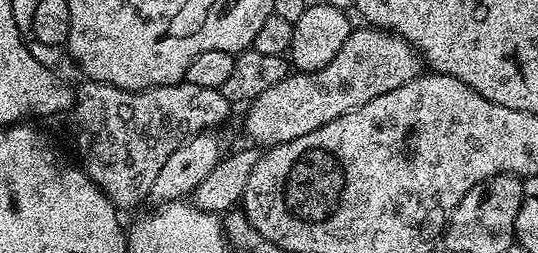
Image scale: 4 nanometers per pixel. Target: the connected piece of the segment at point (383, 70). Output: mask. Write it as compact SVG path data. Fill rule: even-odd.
M355 28L351 32L344 47L338 52L336 59L332 59L332 63L328 63L328 67L315 73L295 72L293 75L288 75L253 101L249 106L250 114L246 117L246 129L256 144L266 145L262 147L273 147L300 139L344 115L354 113L360 107L364 107L366 103L380 99L380 95L396 91L409 81L415 80L414 68L420 65L420 59L415 50L411 49L402 37L397 37L394 33L387 33L384 29L362 28L366 29Z

